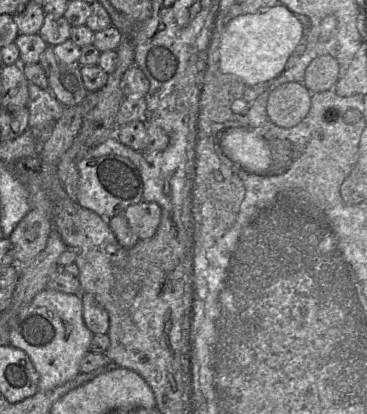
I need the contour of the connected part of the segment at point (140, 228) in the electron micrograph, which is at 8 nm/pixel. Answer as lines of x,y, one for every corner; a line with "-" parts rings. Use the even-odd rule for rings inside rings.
155,202
139,203
128,206
124,211
124,216
139,240
150,238
154,235
160,223
161,209

